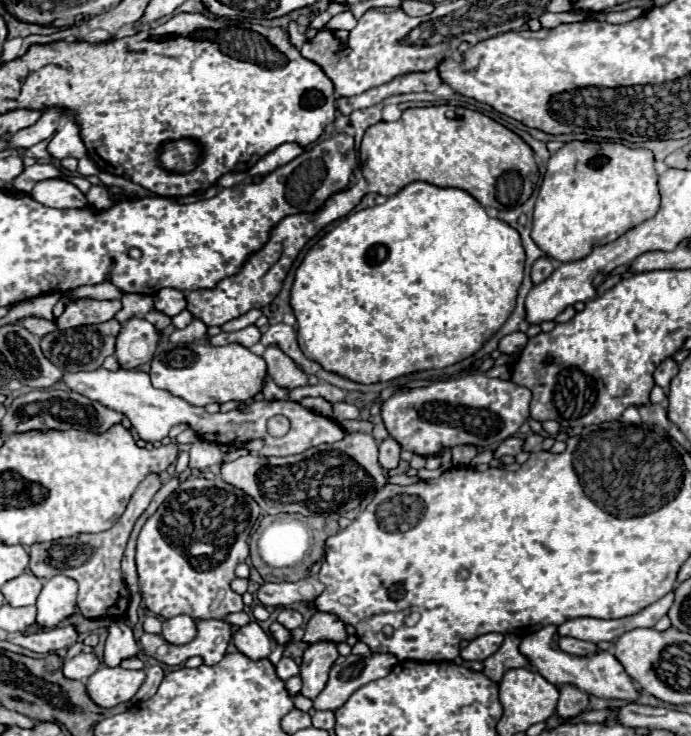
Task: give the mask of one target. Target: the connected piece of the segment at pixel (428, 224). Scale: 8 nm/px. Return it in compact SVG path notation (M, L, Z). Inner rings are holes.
M412 182L406 188L402 188L396 196L388 198L384 204L346 216L308 250L308 254L304 256L302 264L296 270L292 296L290 296L290 306L298 324L296 332L298 332L300 350L304 350L304 354L308 354L308 358L312 358L314 362L320 362L324 370L332 370L334 374L340 374L342 378L358 384L388 382L414 372L452 366L476 354L502 328L502 324L512 314L516 306L518 288L522 284L524 258L526 256L520 242L520 234L506 222L498 218L490 218L486 210L478 204L478 200L474 200L468 192L460 188L440 188L428 182Z

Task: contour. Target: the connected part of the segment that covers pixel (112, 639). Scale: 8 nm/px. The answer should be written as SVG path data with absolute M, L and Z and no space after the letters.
M114 622L108 630L106 650L104 650L104 662L106 666L120 666L122 660L138 656L140 646L132 636L132 628L124 622Z

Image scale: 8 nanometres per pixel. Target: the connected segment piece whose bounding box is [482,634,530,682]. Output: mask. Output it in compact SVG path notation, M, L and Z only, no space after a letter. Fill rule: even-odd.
M506 634L500 650L490 658L486 658L482 664L484 664L484 670L482 670L484 676L488 676L494 682L500 682L500 678L512 668L530 666L528 658L524 658L524 654L518 652L518 638L514 634Z

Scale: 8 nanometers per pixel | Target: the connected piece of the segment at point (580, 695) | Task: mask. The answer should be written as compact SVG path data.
M560 686L560 700L558 700L558 716L568 720L572 716L578 716L580 712L584 712L588 708L588 694L578 690L576 686Z

